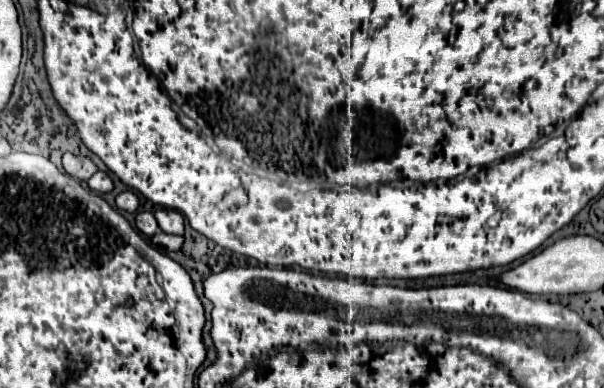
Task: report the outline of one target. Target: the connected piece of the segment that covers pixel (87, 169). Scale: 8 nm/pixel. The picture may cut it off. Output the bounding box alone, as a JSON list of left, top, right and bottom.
[62,153,98,181]

